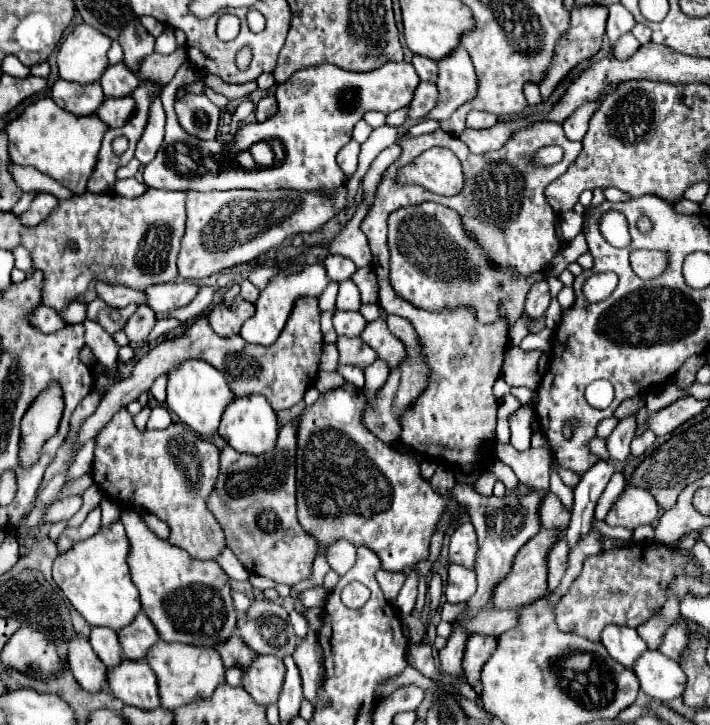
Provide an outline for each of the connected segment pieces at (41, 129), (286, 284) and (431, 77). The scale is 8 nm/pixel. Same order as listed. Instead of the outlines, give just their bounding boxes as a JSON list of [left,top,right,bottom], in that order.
[[6,97,108,195],[242,265,328,345],[412,55,438,83]]

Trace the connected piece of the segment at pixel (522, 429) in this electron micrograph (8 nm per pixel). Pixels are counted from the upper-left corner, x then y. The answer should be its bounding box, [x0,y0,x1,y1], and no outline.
[510,405,534,451]

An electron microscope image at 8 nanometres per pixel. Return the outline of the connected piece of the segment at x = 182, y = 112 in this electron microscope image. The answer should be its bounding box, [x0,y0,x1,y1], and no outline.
[176,93,220,139]

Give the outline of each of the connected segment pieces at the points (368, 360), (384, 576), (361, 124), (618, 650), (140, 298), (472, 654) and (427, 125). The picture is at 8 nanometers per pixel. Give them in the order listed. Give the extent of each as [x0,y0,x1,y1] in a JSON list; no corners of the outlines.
[[336,337,376,369],[376,569,406,603],[352,119,372,143],[602,625,648,669],[96,283,146,309],[462,633,498,693],[408,121,440,135]]

